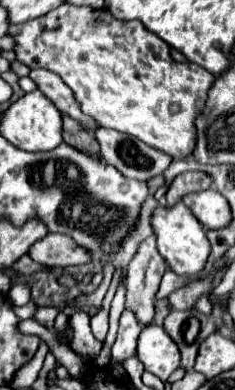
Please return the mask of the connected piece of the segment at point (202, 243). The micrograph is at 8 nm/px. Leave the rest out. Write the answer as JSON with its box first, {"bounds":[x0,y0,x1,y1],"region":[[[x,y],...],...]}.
{"bounds":[152,203,212,277],"region":[[[178,203],[176,207],[170,207],[170,209],[158,207],[152,217],[152,227],[158,237],[158,251],[166,259],[170,269],[182,277],[200,277],[212,247],[204,227],[198,223],[198,219],[194,219],[192,211],[184,203]]]}

